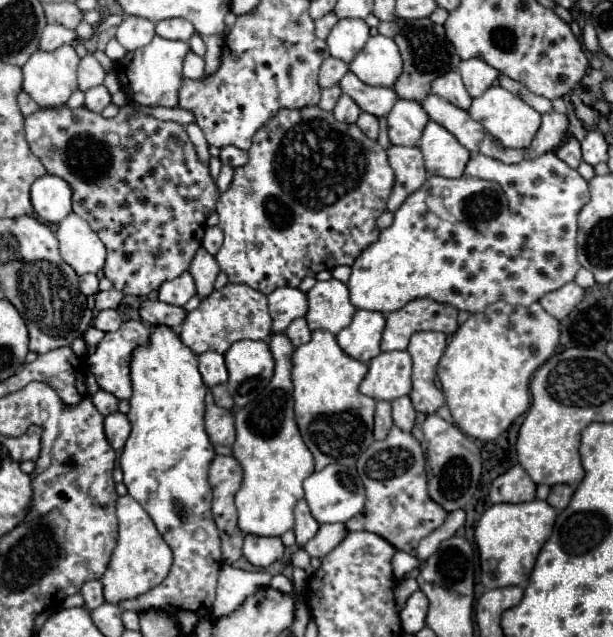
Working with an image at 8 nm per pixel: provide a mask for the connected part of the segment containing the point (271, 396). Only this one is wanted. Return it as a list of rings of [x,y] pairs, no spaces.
[[[278,333],[270,337],[270,351],[276,361],[272,381],[258,399],[238,409],[234,415],[234,457],[244,469],[244,481],[236,493],[238,527],[244,535],[254,537],[282,537],[294,527],[294,505],[304,497],[302,481],[314,473],[314,457],[302,443],[298,425],[294,423],[294,387],[290,379],[290,355],[294,347],[284,333]]]

